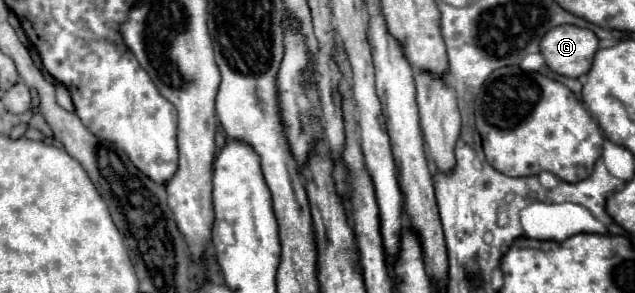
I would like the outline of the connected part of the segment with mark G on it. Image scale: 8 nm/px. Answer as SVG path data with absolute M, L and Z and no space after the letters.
M562 24L552 28L540 42L546 66L562 76L578 78L590 70L598 50L598 38L588 28Z

